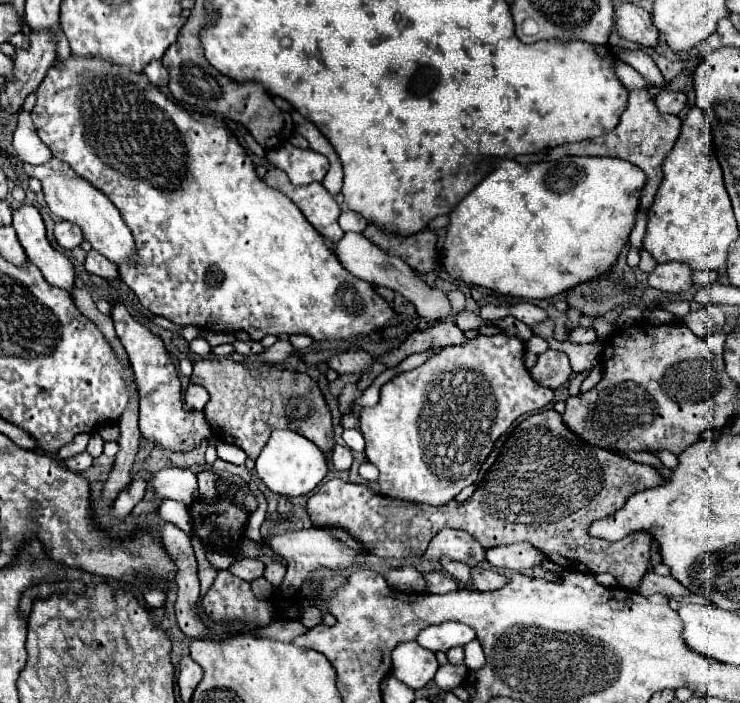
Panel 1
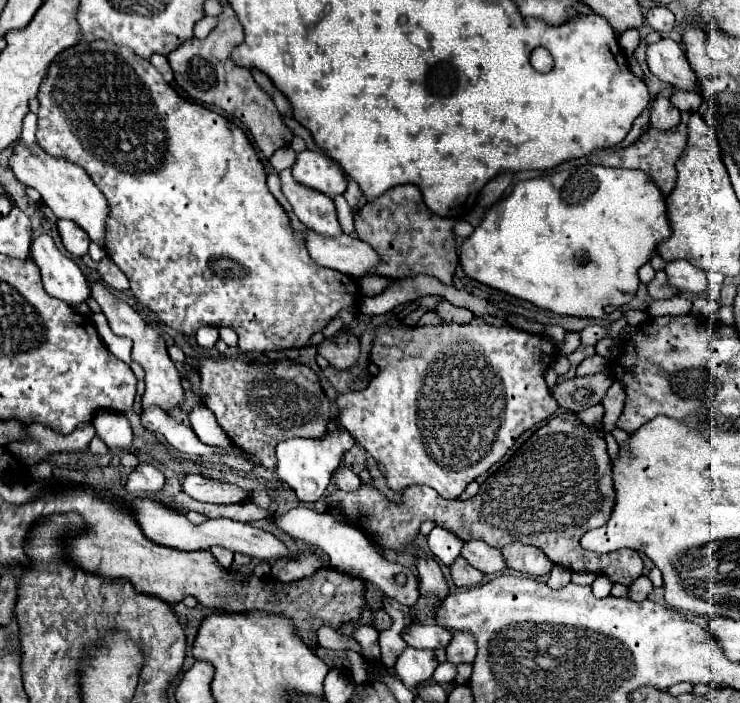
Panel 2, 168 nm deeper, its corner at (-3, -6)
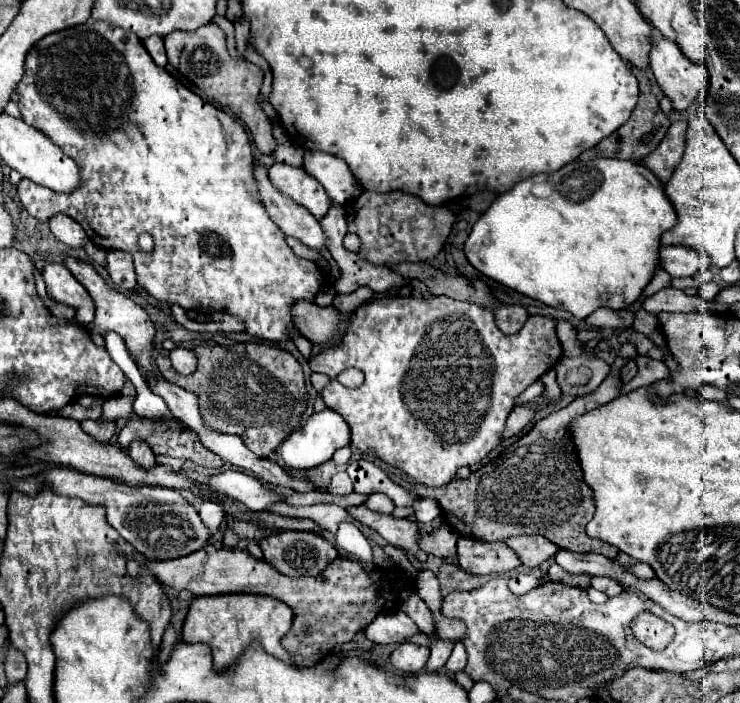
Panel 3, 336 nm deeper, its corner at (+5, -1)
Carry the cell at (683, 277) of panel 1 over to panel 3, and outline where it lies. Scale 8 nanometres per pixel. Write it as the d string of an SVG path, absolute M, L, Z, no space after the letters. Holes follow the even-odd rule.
M664 246L660 248L660 268L666 270L672 278L694 276L708 268L708 256L696 254L696 250L688 250L686 246Z

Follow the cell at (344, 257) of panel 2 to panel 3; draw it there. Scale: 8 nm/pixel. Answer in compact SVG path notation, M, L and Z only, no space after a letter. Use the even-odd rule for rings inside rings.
M256 164L254 176L258 182L262 204L266 206L270 218L280 226L280 230L286 236L298 238L310 250L322 254L322 250L328 248L326 246L328 240L326 240L326 234L324 234L320 222L316 218L312 218L312 214L308 214L308 210L294 206L294 202L290 198L280 196L278 190L270 184L268 172L264 166Z

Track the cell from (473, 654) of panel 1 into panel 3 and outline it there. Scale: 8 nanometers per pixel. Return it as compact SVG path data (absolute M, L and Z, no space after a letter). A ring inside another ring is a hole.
M458 642L458 644L454 646L454 650L452 650L452 656L450 656L448 662L446 662L446 670L448 670L448 674L456 674L456 672L460 672L464 666L466 666L466 650L464 650L464 644Z

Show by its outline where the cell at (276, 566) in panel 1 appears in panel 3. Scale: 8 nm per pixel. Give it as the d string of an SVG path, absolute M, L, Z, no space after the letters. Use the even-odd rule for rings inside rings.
M296 530L272 534L260 542L260 548L264 552L264 560L270 566L274 566L278 572L292 576L292 578L318 576L338 556L336 548L330 542L326 542L322 536L312 534L312 532L296 532Z

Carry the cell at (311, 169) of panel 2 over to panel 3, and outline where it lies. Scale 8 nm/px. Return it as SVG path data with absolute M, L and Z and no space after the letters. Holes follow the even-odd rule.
M308 150L304 152L302 168L314 176L324 186L328 196L338 204L346 204L352 198L358 198L362 192L362 186L356 182L354 174L342 158Z

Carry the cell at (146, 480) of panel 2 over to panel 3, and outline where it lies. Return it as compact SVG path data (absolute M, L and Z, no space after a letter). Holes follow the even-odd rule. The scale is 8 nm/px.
M132 442L130 448L128 448L128 454L144 470L152 470L156 466L154 452L150 450L150 446L146 442Z

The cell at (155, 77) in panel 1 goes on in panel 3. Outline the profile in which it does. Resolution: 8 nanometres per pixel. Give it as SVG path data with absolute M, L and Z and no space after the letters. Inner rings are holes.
M156 36L146 38L144 46L146 46L148 54L152 56L152 60L156 62L156 66L162 66L162 68L164 68L164 66L168 64L168 62L166 62L166 52L164 52L164 42L162 42L162 38L156 38Z

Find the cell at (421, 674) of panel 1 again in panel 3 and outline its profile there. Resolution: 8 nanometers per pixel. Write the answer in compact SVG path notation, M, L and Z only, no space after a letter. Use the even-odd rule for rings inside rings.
M404 642L400 646L396 646L396 650L390 656L390 664L404 672L404 674L414 674L420 672L430 656L430 648L428 646L418 646L412 642Z

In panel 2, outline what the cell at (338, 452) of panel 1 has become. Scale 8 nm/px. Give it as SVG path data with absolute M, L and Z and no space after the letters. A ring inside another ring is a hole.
M340 465L336 469L336 489L342 489L342 491L354 491L356 487L360 487L362 481L356 473L352 473L348 467Z

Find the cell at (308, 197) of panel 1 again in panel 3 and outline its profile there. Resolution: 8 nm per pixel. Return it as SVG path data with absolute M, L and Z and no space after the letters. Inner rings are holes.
M276 162L268 170L268 178L280 194L292 198L298 206L304 206L314 218L322 220L326 216L330 208L330 198L322 190L322 186L302 168Z

